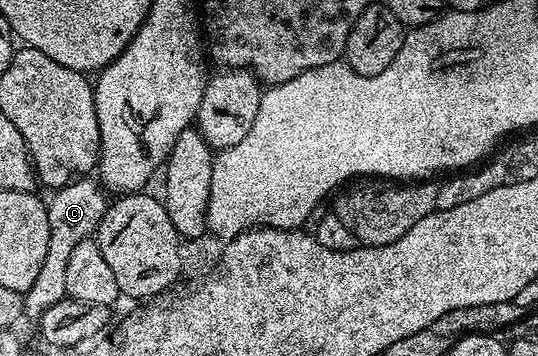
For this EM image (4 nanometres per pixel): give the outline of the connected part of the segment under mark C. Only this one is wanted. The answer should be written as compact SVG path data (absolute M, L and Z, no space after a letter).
M81 176L75 182L59 187L53 194L56 195L52 199L49 197L46 202L50 220L50 244L46 248L46 260L38 271L34 285L24 295L24 313L29 319L32 317L32 320L39 319L40 314L50 308L50 304L68 297L66 263L69 262L77 244L82 244L82 240L95 235L98 224L110 205L109 199L104 199L104 186L92 176Z

